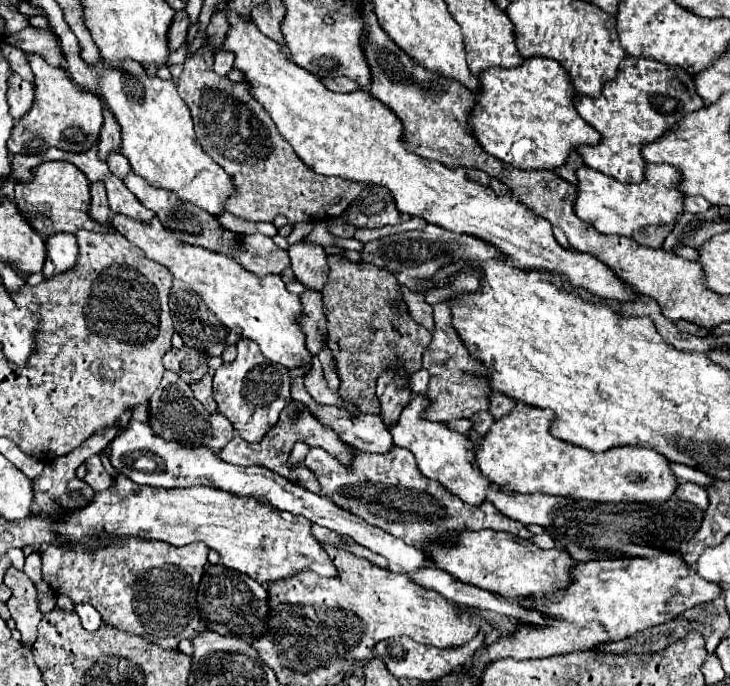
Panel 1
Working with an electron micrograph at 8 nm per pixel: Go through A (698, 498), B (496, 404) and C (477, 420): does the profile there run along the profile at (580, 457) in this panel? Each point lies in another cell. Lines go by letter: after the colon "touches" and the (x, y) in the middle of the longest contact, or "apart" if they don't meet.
A: touches (675, 488)
B: touches (506, 414)
C: touches (489, 428)

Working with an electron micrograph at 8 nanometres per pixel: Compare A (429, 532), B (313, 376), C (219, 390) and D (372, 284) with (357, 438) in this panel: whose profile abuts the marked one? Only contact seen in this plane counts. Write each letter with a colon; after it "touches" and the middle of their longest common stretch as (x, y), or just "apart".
A: touches (374, 453)
B: touches (317, 401)
C: touches (290, 391)
D: touches (369, 414)

